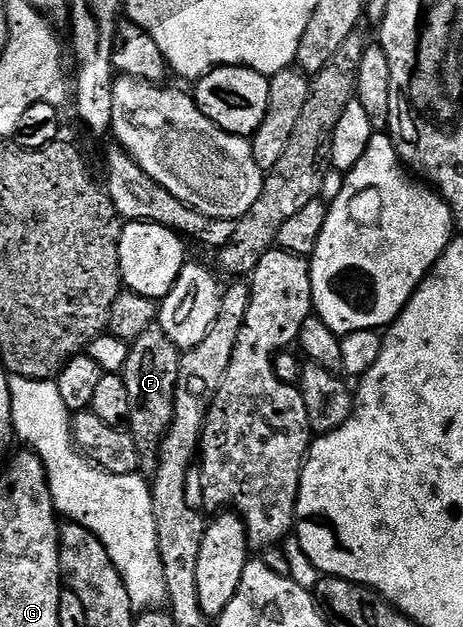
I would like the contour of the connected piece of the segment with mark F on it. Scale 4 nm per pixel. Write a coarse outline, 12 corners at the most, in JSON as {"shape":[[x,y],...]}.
{"shape":[[154,327],[131,342],[127,432],[152,475],[175,415],[182,350]]}

